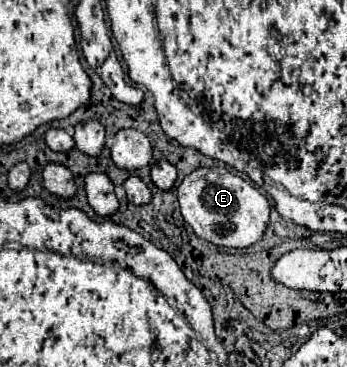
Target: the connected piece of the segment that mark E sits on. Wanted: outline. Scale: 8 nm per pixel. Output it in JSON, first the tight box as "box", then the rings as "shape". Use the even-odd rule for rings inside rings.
{"box":[177,167,269,247],"shape":[[[225,167],[195,169],[177,187],[177,199],[181,215],[191,225],[195,235],[217,247],[249,247],[261,241],[269,223],[267,197],[261,195],[259,189],[245,181],[241,175],[235,175]]]}

